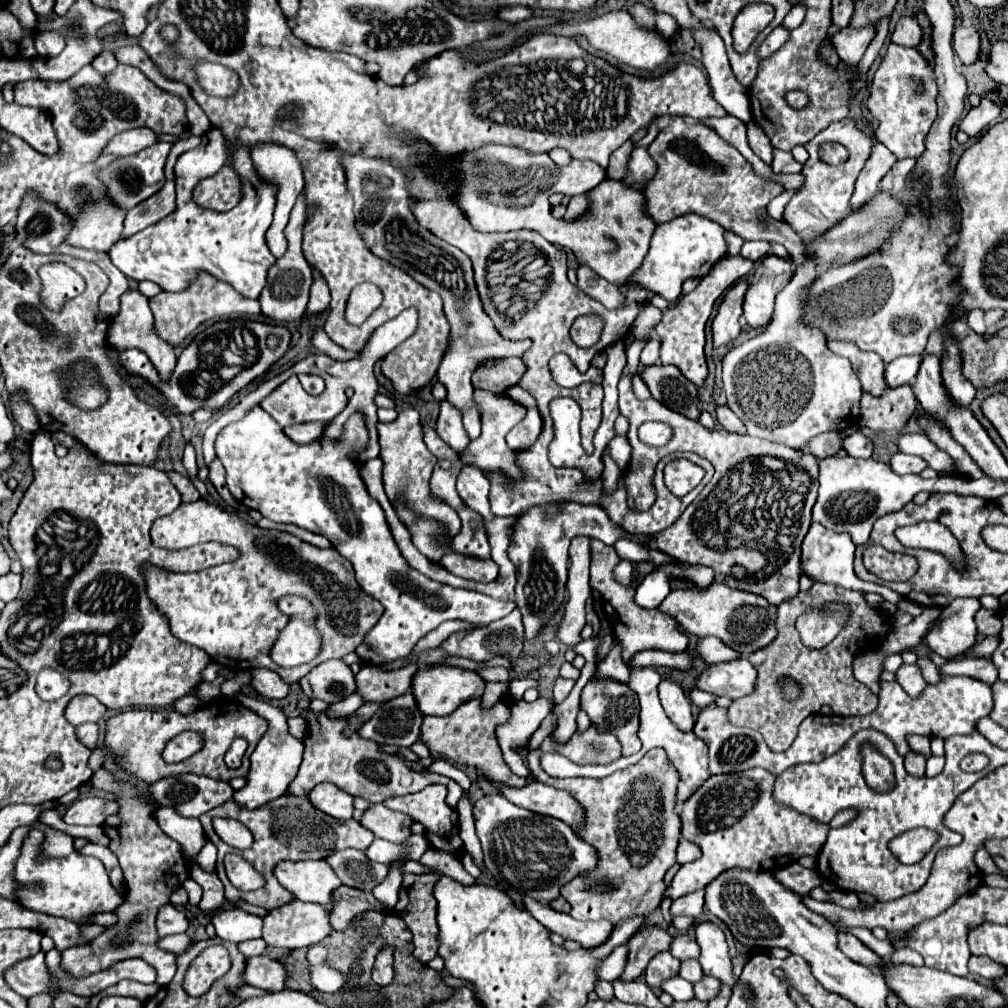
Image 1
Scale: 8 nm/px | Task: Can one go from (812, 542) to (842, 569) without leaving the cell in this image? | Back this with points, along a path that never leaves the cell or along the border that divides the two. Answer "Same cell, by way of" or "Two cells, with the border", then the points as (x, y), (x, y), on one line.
Same cell, by way of (827, 562)

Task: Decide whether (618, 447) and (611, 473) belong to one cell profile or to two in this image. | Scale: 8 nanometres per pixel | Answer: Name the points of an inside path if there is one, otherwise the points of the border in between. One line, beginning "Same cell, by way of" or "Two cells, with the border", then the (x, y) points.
Two cells, with the border (607, 448), (609, 456), (615, 461), (615, 464), (618, 465), (618, 467), (623, 472)

